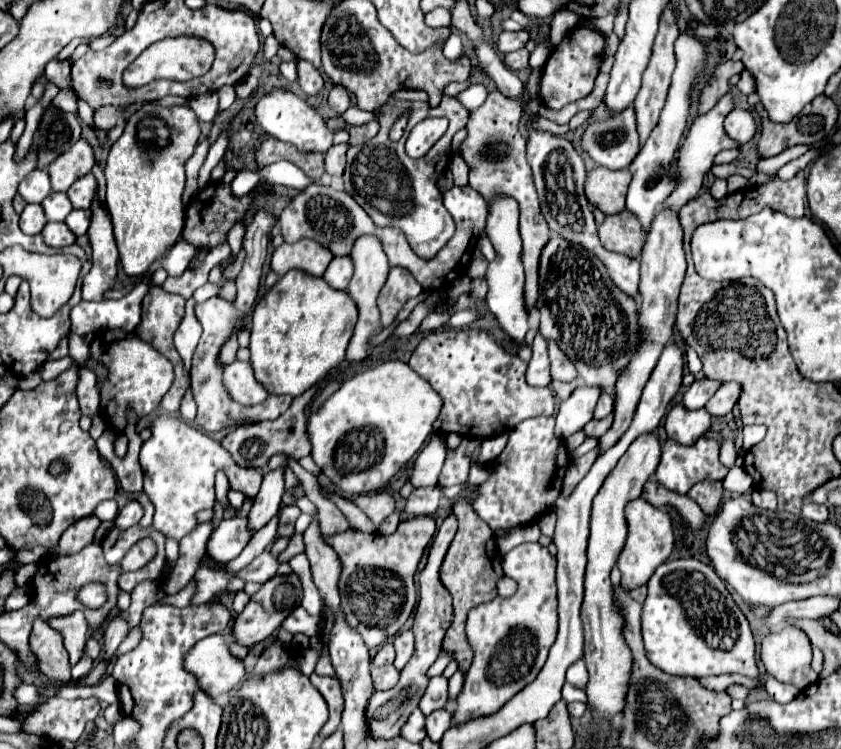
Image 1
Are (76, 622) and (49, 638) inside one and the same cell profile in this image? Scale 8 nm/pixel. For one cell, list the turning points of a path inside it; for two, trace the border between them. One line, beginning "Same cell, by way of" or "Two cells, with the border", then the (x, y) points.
Two cells, with the border (45, 619), (52, 628), (62, 633), (64, 646), (69, 652), (70, 664), (73, 665)

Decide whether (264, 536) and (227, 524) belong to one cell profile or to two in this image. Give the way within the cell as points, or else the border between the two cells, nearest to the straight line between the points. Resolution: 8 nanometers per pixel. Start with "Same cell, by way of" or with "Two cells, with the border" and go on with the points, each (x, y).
Two cells, with the border (224, 566), (242, 553), (242, 550), (252, 540), (255, 531)

